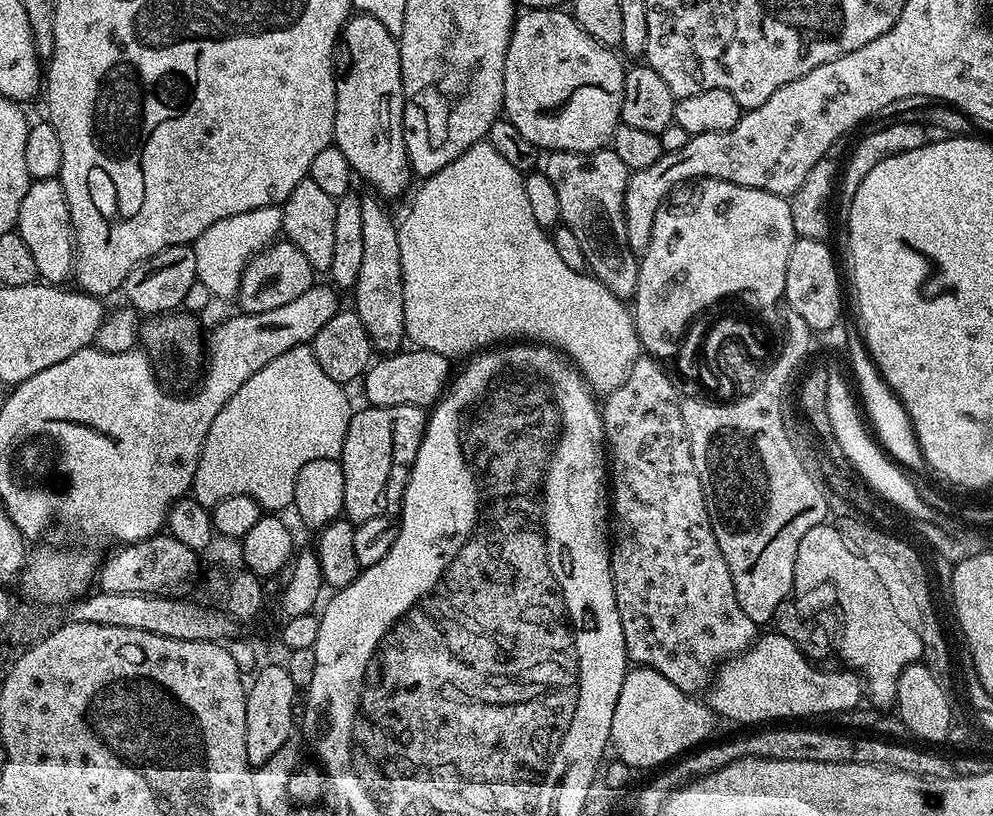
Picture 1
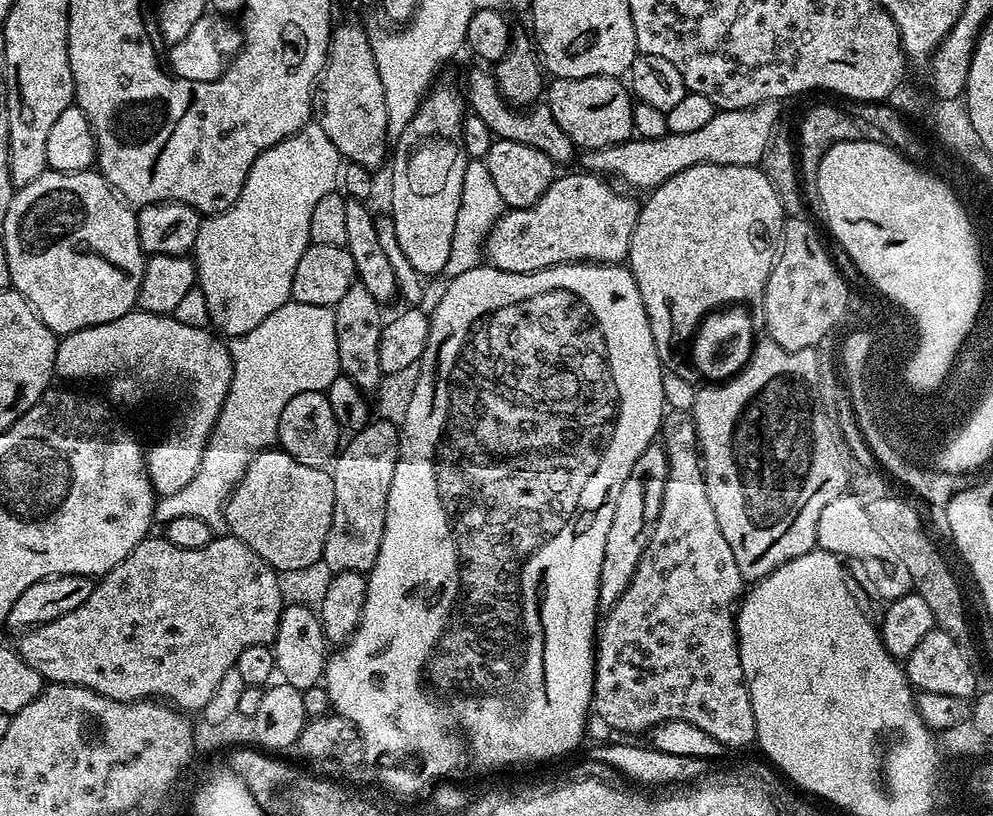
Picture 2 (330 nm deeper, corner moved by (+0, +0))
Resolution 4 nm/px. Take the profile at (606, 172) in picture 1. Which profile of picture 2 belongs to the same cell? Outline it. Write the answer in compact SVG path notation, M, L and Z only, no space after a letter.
M472 68L468 72L468 92L466 91L466 104L471 115L482 118L486 126L490 126L493 137L502 140L522 142L526 146L534 146L534 150L542 150L546 158L550 158L553 164L563 166L572 160L572 155L578 152L573 140L554 122L554 114L550 114L547 103L540 102L527 110L521 110L508 101L503 100L496 85L495 75L484 68Z

